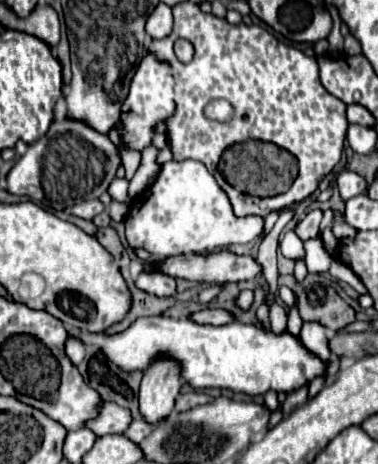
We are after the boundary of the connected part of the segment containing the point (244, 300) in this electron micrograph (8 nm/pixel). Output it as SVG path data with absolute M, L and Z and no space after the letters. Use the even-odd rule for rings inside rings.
M240 290L238 296L234 298L234 302L236 302L236 306L238 306L242 312L250 310L250 306L252 306L252 302L254 302L254 294L252 294L252 290Z

